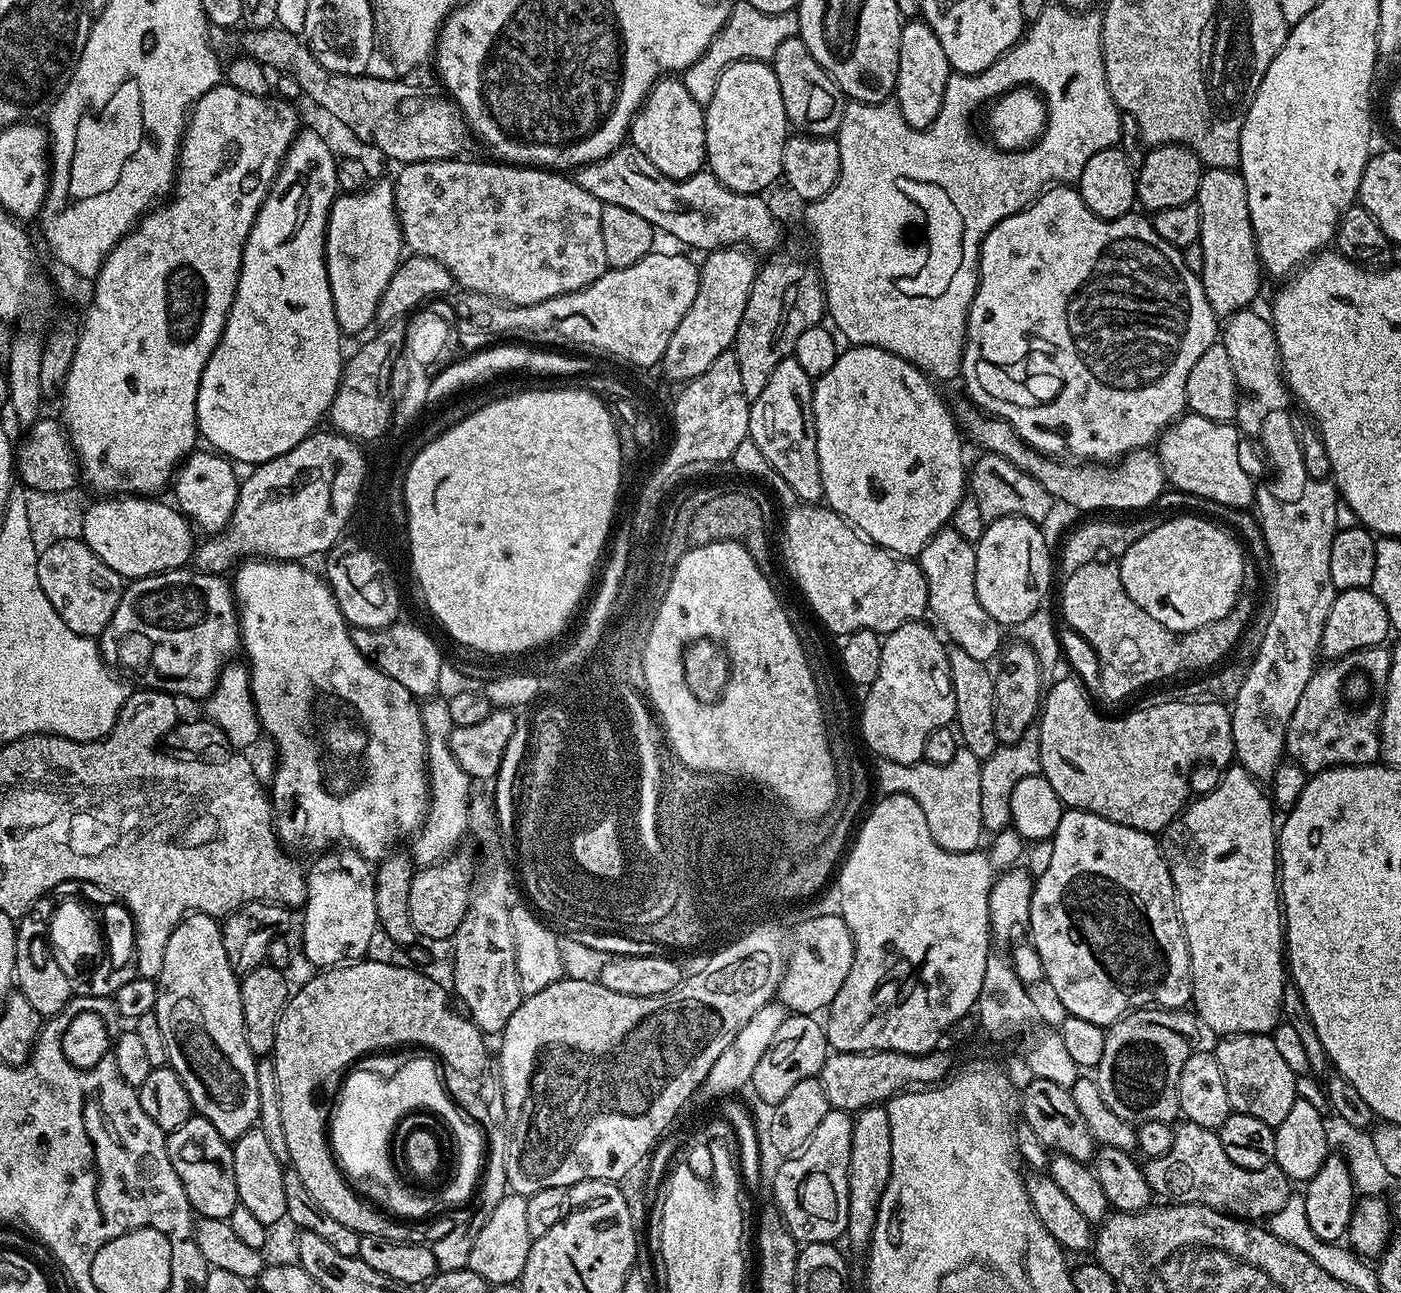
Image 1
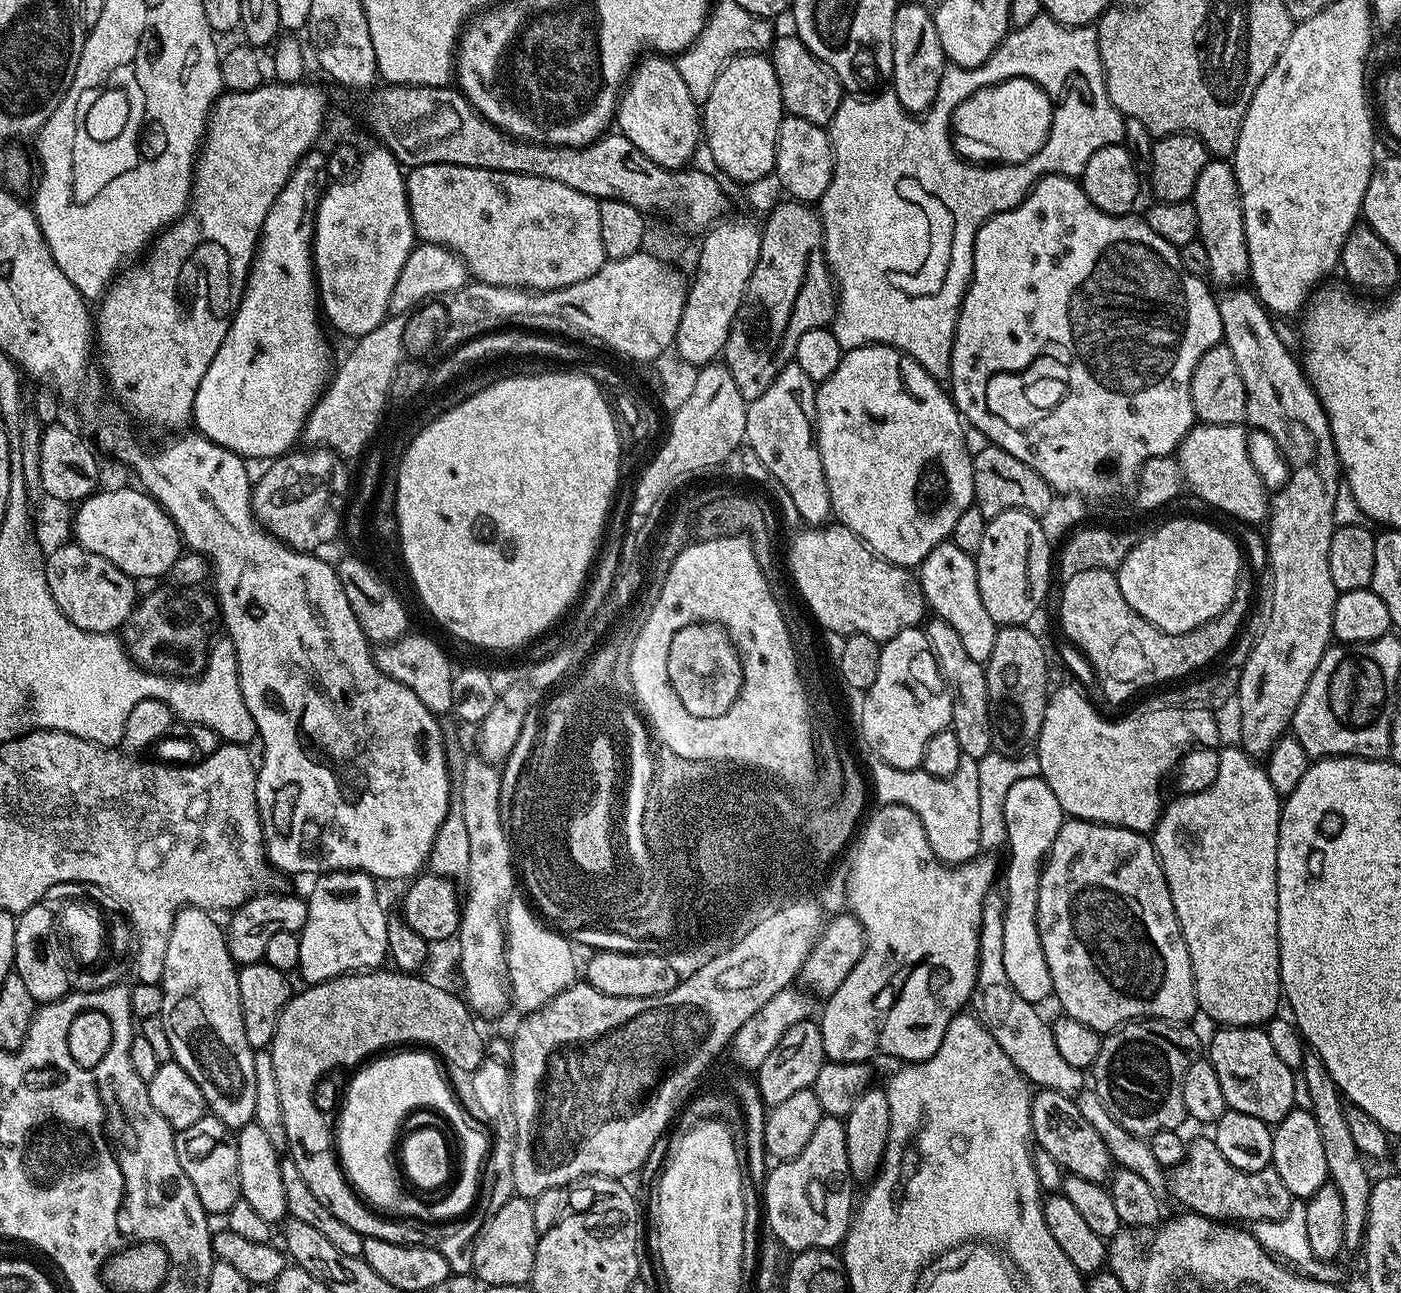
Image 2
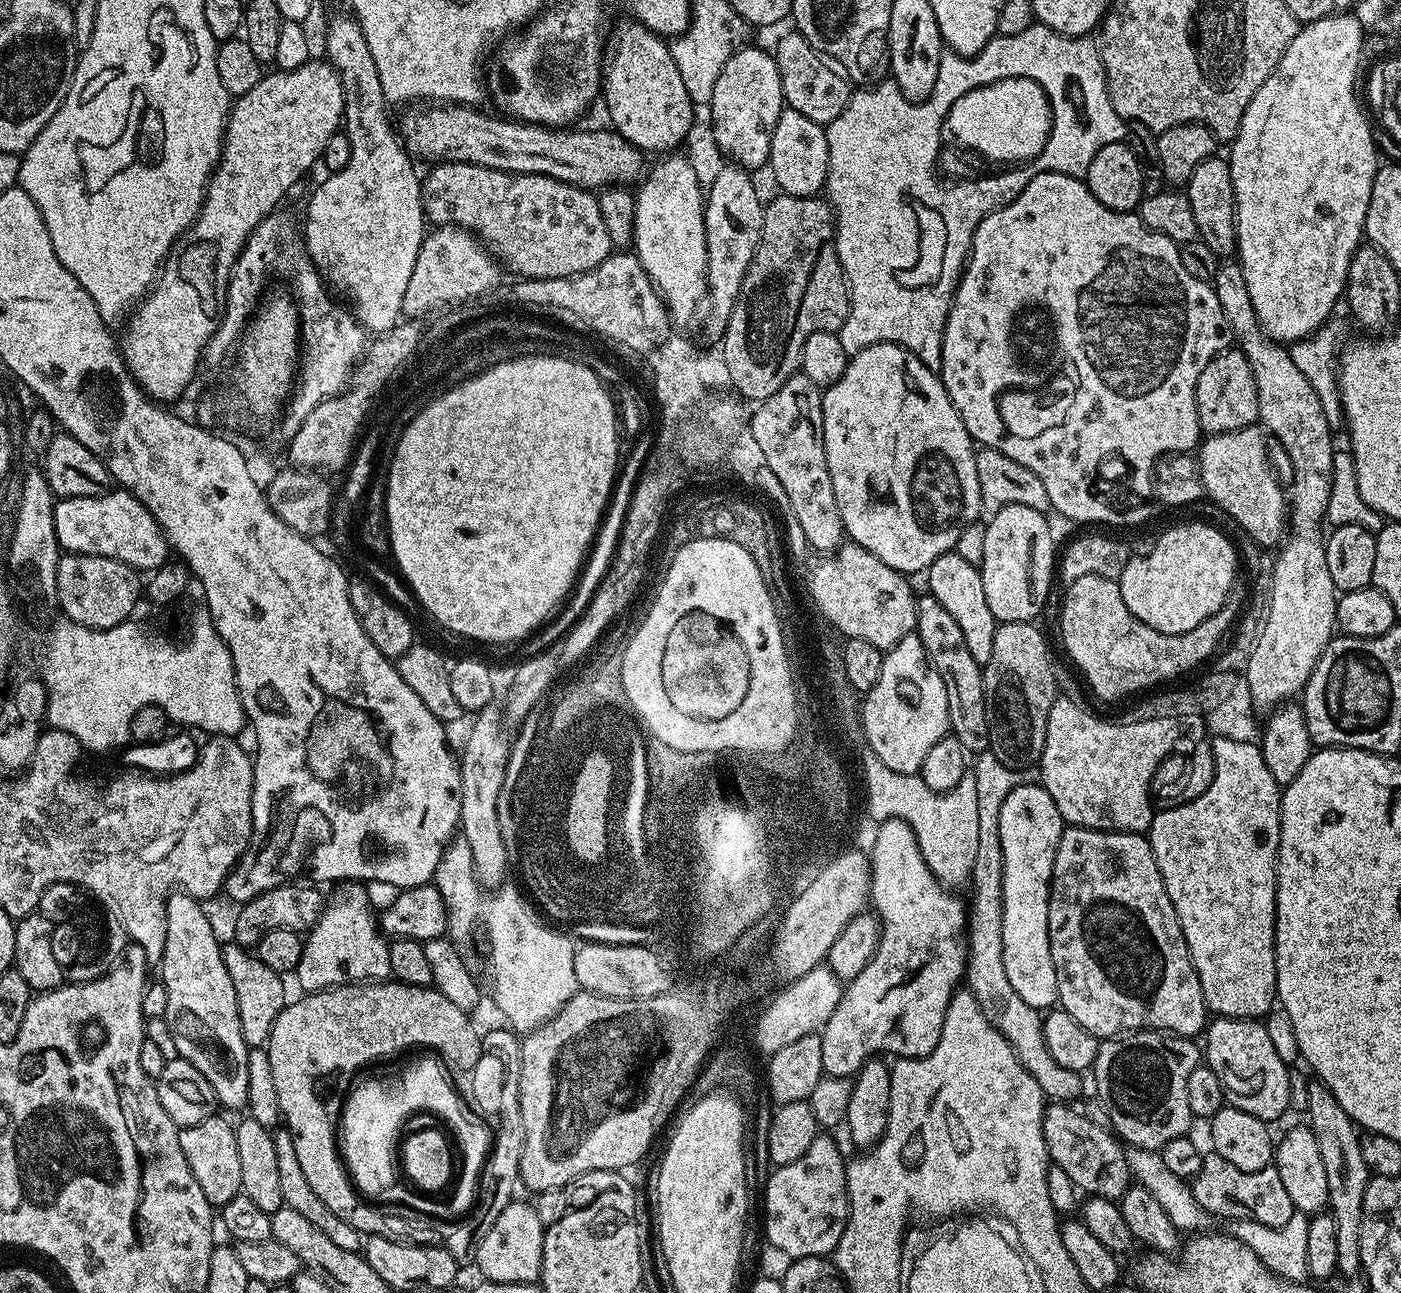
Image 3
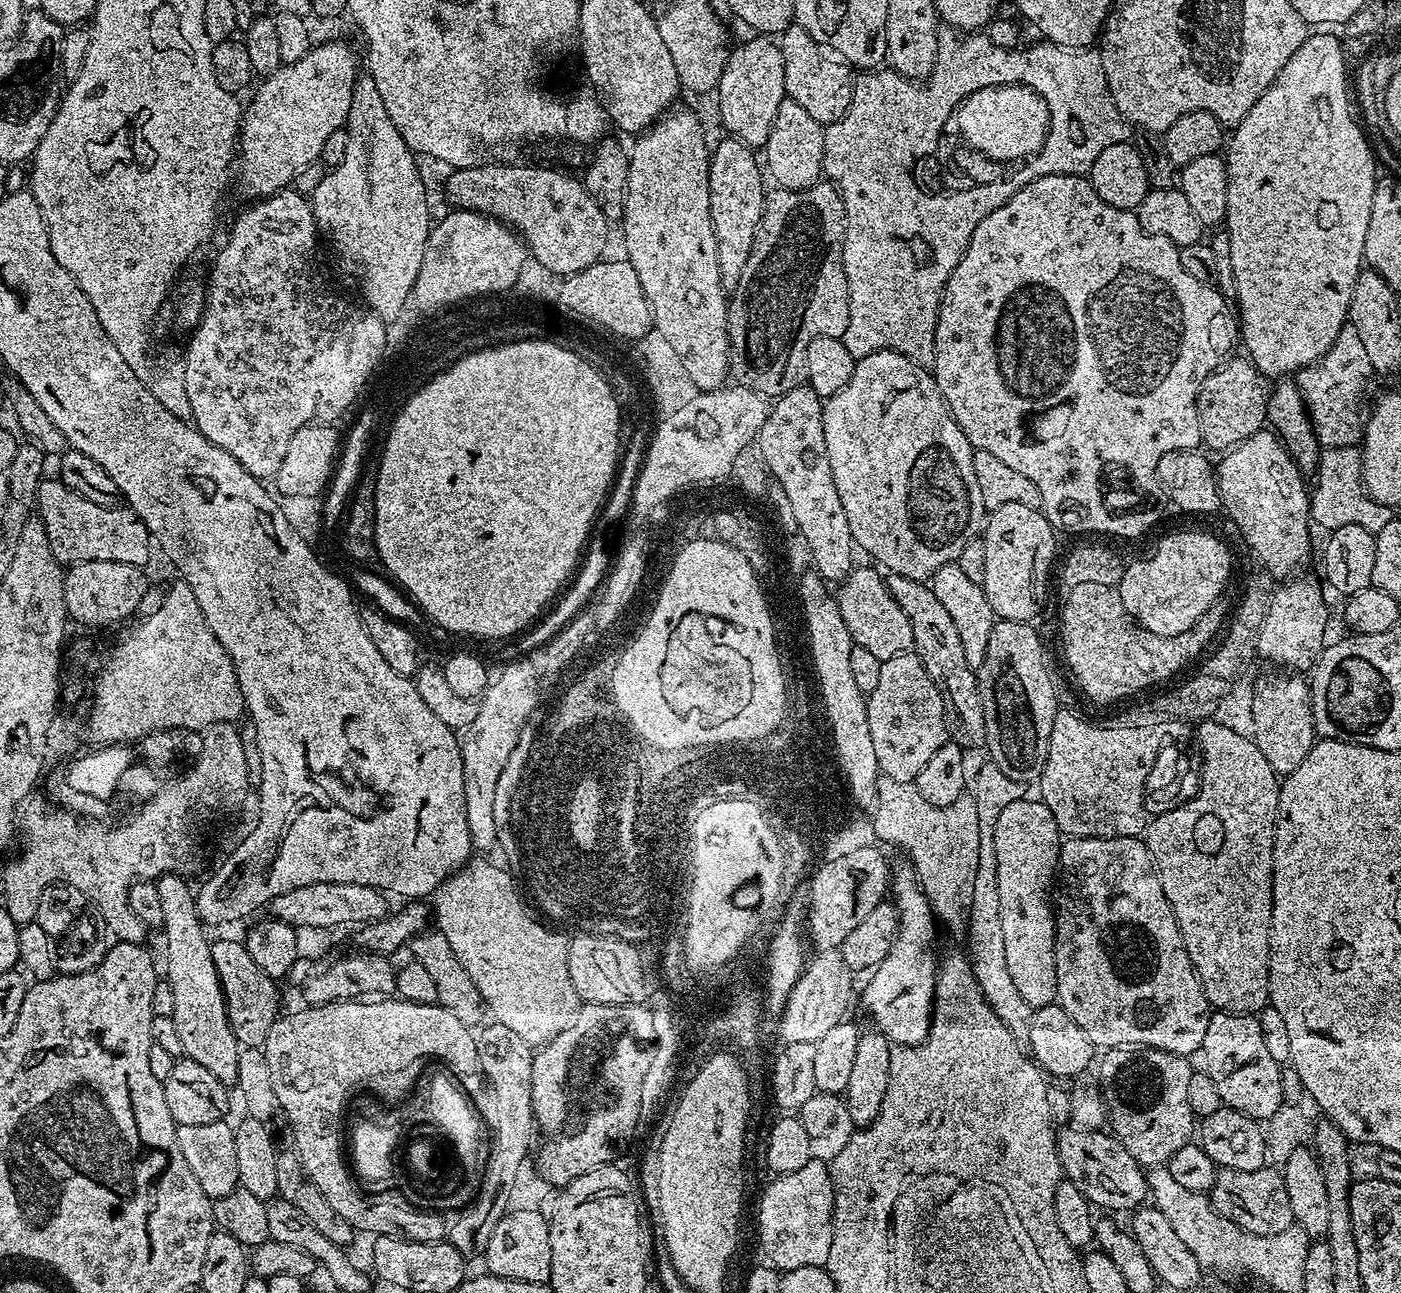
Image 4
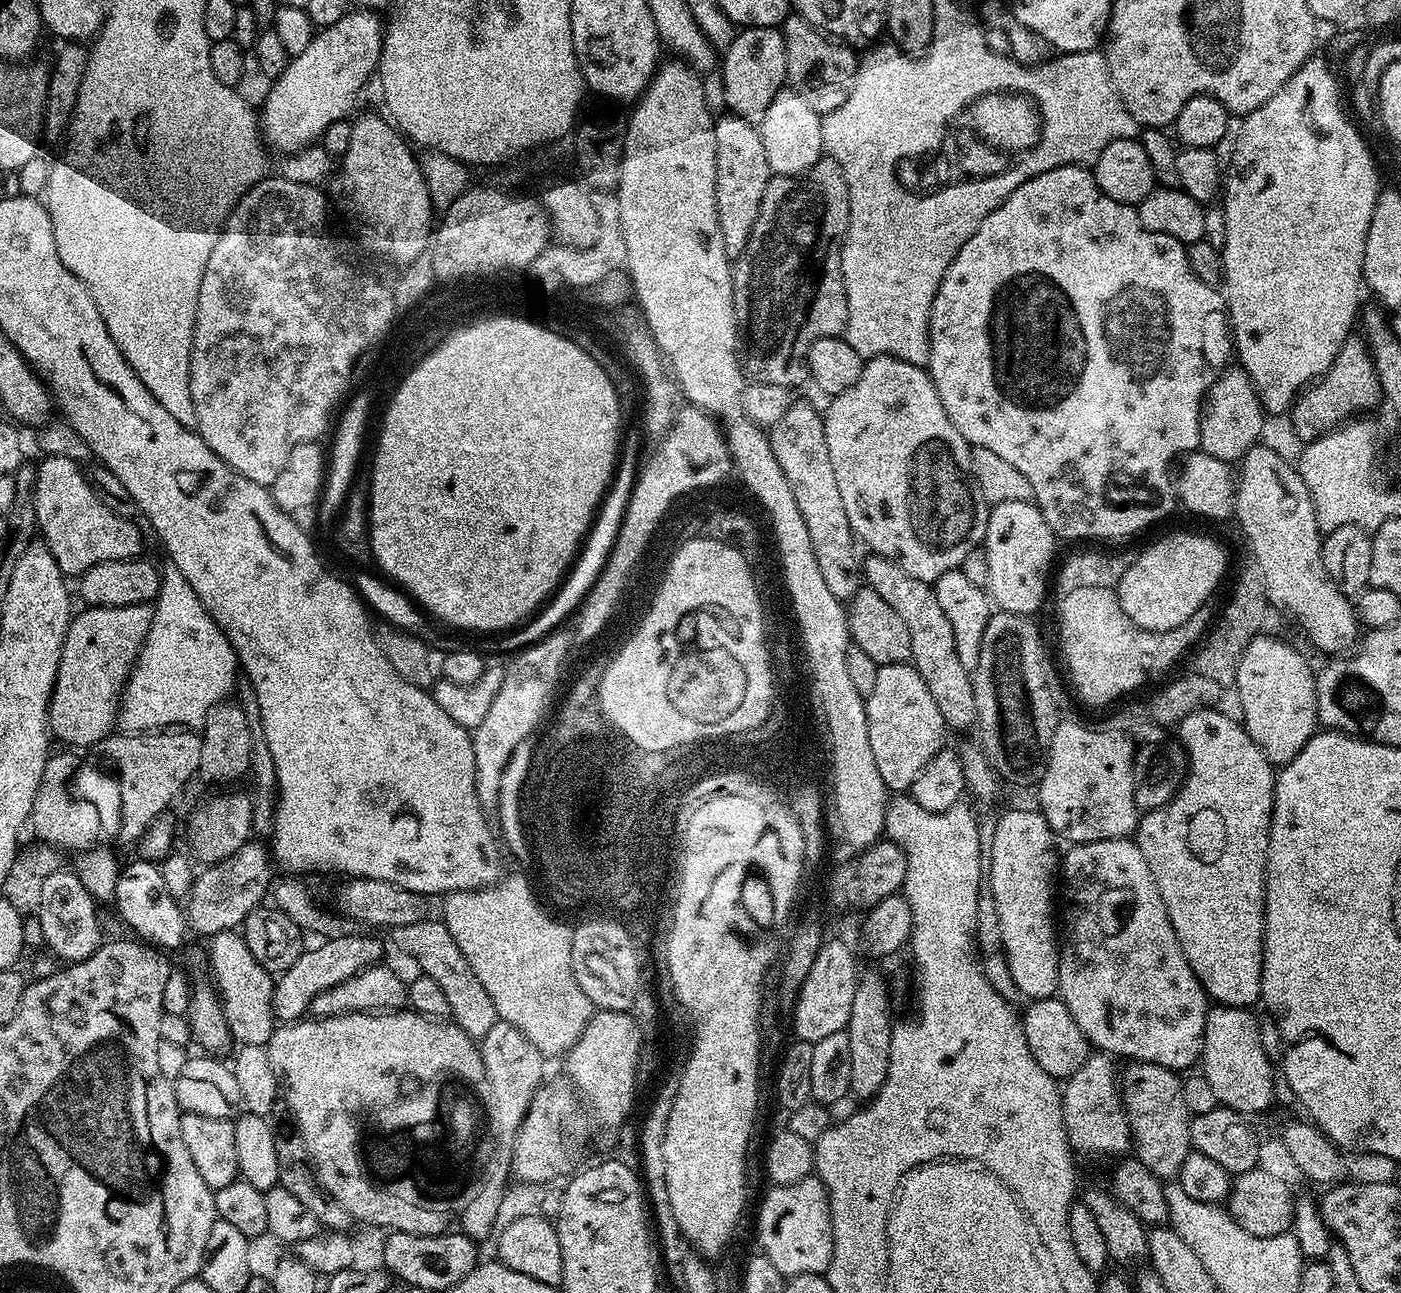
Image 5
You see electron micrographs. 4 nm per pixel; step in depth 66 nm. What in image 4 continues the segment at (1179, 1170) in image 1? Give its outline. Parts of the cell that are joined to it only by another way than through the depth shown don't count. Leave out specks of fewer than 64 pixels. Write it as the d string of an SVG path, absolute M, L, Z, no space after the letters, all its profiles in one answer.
M1265 1166L1258 1170L1230 1170L1220 1168L1210 1193L1215 1211L1236 1223L1250 1234L1280 1234L1293 1224L1289 1195L1281 1173L1275 1167Z

